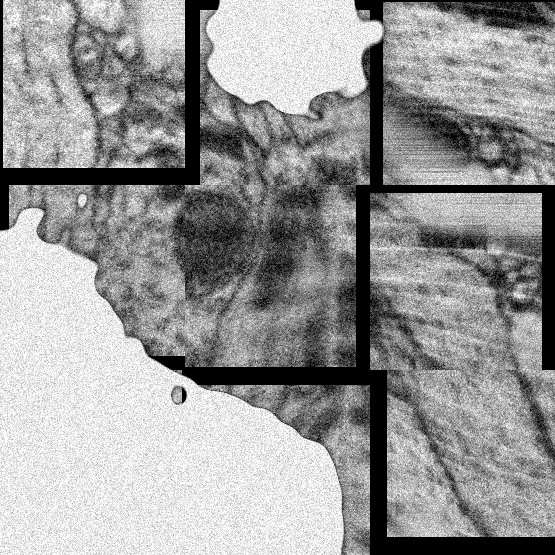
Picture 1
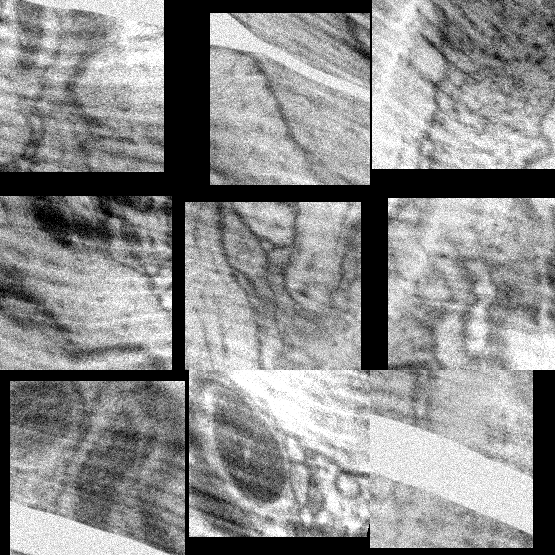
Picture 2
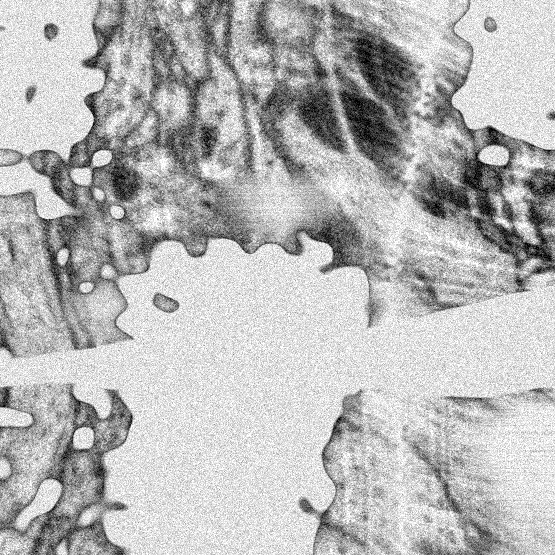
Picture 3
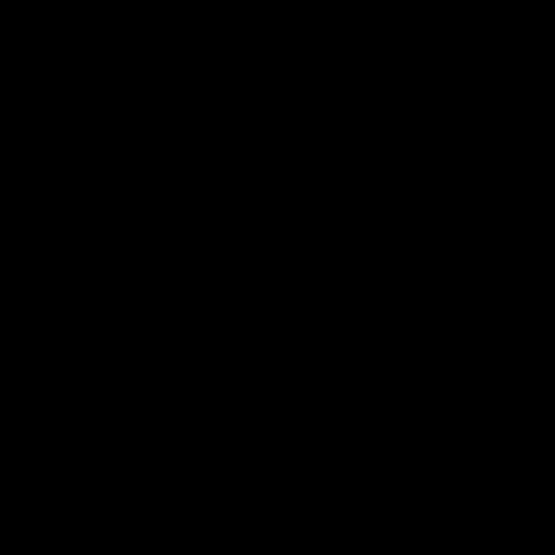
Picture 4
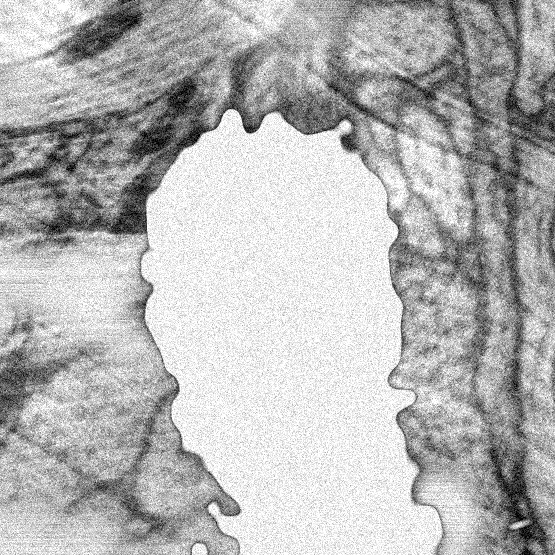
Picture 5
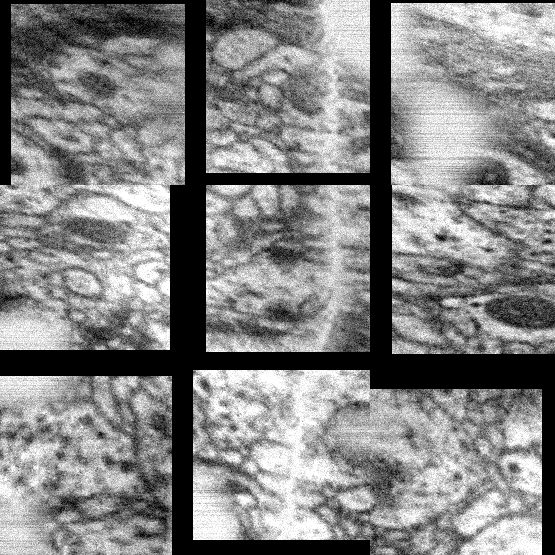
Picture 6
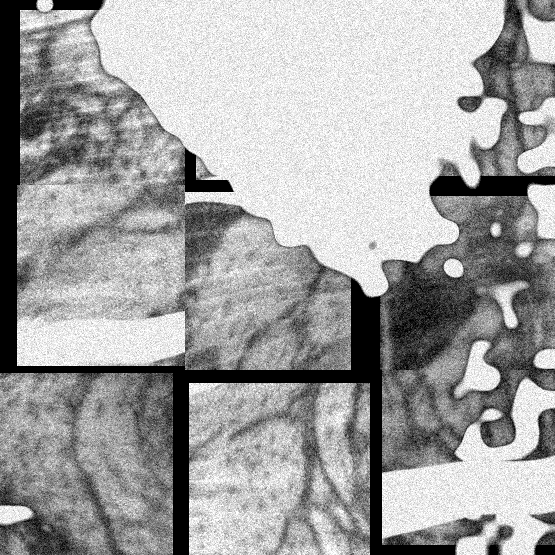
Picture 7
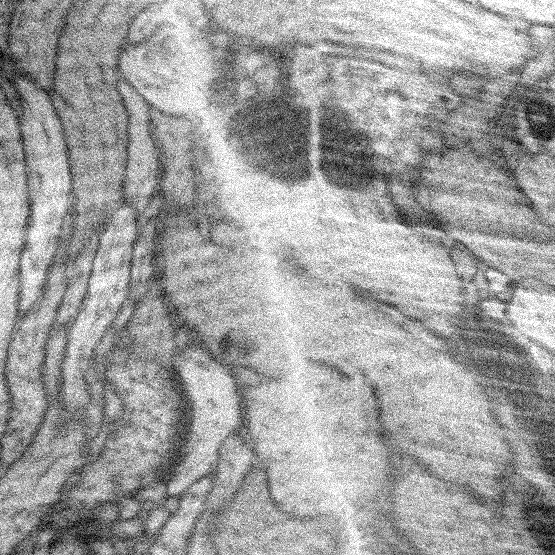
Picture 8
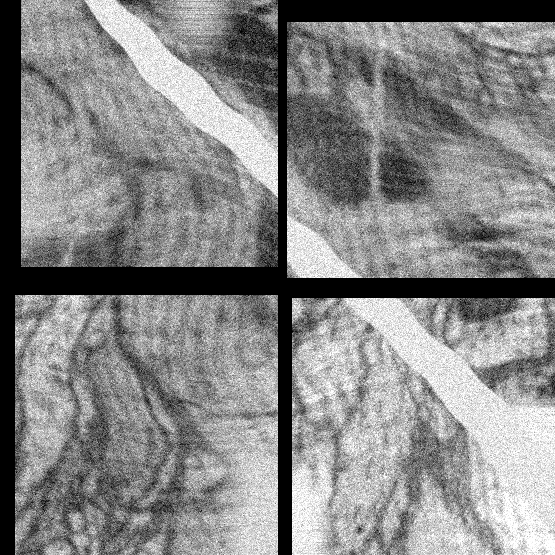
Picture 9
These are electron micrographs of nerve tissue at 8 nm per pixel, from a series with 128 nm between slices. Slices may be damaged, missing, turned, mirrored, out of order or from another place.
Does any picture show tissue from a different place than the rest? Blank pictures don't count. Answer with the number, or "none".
6

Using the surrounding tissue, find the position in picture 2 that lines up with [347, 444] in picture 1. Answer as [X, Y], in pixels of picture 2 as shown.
[129, 70]

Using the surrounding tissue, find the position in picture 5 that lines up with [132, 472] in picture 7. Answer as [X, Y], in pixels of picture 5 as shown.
[529, 450]

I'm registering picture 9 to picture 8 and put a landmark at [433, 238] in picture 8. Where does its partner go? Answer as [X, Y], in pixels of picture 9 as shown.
[494, 250]

